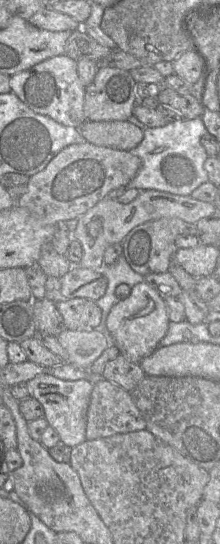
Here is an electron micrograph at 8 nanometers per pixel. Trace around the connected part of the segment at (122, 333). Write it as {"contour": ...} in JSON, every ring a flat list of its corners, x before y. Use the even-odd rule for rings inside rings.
{"contour":[[145,281,132,287,130,295,116,303,105,320,104,331,109,335,120,355,133,363,152,354,166,335,169,318,166,301]]}

